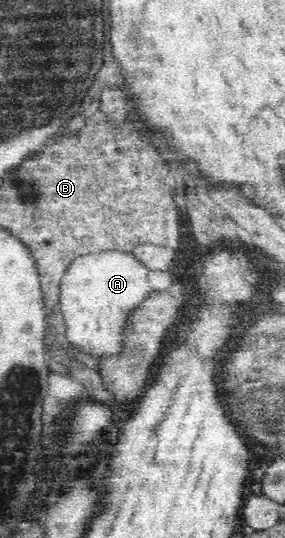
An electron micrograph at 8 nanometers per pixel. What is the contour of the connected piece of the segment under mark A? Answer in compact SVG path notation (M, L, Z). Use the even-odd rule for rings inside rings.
M96 249L72 260L62 277L58 302L70 344L93 358L120 354L126 318L152 290L148 272L133 253L120 249Z

